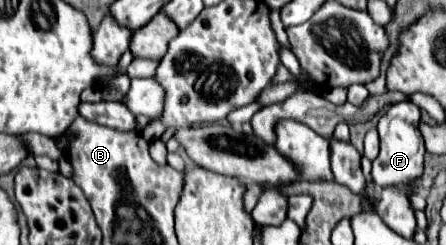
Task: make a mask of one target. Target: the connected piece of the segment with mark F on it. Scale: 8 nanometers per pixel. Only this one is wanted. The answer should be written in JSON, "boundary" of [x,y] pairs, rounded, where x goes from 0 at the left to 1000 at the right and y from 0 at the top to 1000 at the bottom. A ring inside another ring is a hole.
{"boundary":[[[890,416],[877,424],[872,449],[854,473],[850,490],[850,571],[854,571],[854,612],[850,637],[836,653],[836,743],[845,759],[881,759],[881,751],[917,751],[948,702],[948,629],[953,629],[953,588],[948,555],[939,539],[939,490],[944,457],[930,424],[922,416]]]}

